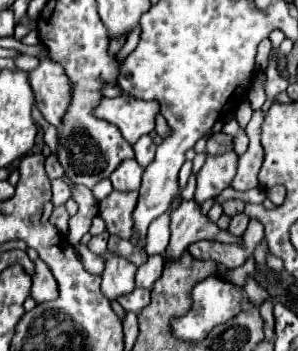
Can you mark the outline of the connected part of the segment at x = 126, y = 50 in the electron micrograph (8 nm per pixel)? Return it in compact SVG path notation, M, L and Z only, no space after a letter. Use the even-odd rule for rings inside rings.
M138 24L138 26L134 26L134 30L130 32L130 36L128 36L128 40L126 40L124 48L118 52L118 54L120 54L120 56L118 56L120 60L122 60L122 58L126 58L126 56L134 50L134 46L138 46L138 34L140 34L140 24Z

